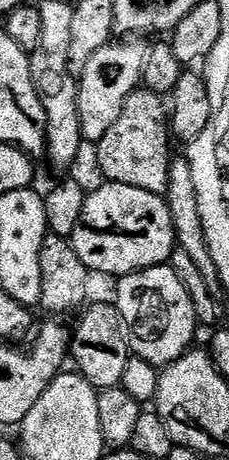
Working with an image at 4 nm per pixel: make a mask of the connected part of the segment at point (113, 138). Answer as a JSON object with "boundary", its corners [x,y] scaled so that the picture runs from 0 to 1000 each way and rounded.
{"boundary":[[[616,189],[559,209],[533,250],[515,250],[515,267],[498,267],[498,276],[480,276],[480,285],[463,285],[454,300],[428,309],[437,367],[472,393],[620,407],[659,420],[729,422],[760,343],[747,313],[742,246],[721,213]]]}

